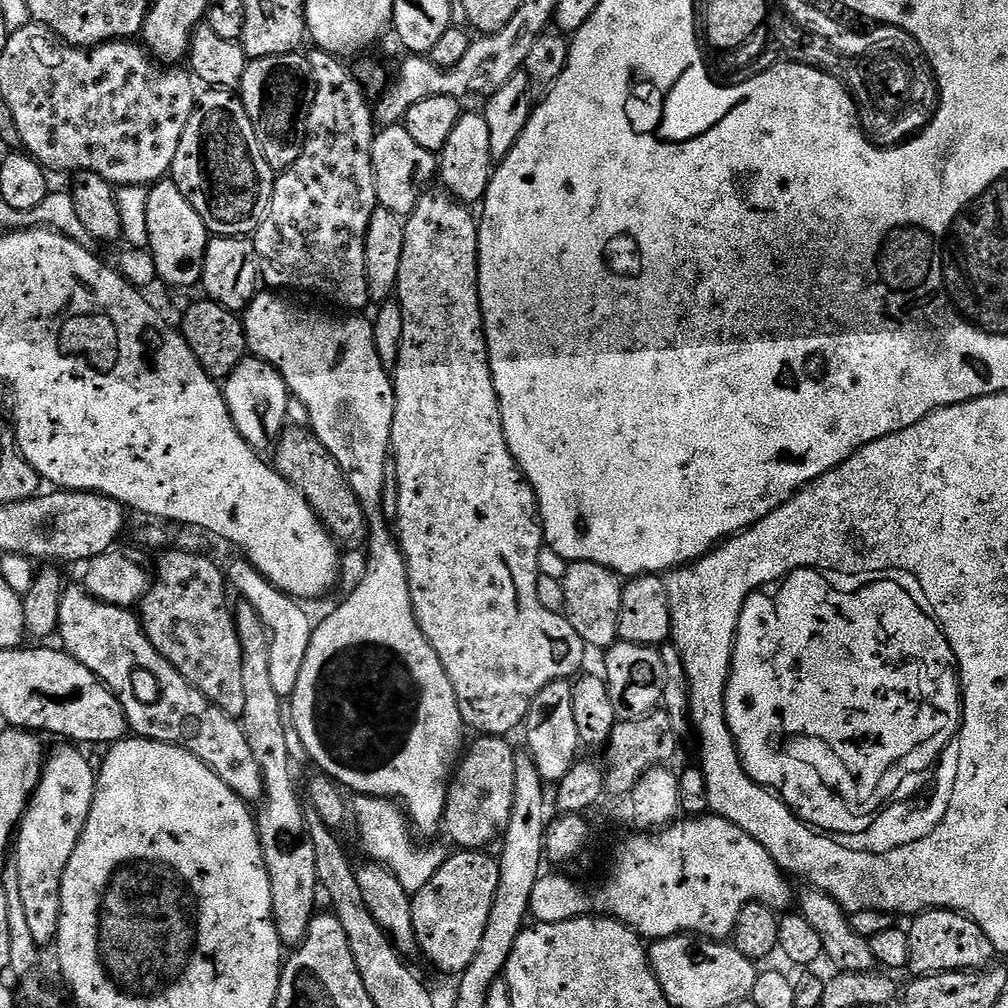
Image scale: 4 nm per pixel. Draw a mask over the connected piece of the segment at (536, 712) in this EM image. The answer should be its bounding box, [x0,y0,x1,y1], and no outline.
[522,680,582,782]

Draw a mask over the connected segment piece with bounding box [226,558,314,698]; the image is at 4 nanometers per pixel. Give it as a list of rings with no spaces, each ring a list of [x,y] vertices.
[[[239,558],[226,568],[226,579],[229,585],[241,588],[247,599],[255,604],[260,611],[260,617],[268,626],[270,642],[270,682],[274,690],[282,698],[291,697],[292,691],[298,686],[298,674],[302,674],[302,662],[306,662],[306,650],[310,650],[310,638],[314,620],[308,617],[308,612],[301,601],[279,592],[267,578],[258,571],[247,558]]]

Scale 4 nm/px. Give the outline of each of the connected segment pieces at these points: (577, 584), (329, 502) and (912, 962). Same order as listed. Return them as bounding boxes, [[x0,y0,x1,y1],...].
[[561,560,624,650],[275,426,368,549],[906,908,997,976]]

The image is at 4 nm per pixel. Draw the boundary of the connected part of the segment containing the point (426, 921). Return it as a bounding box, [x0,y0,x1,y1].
[412,850,500,974]

